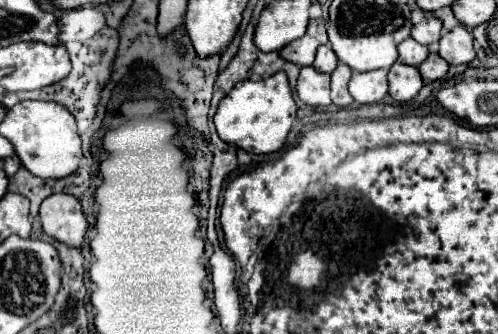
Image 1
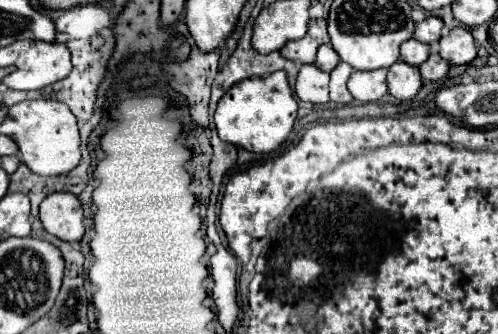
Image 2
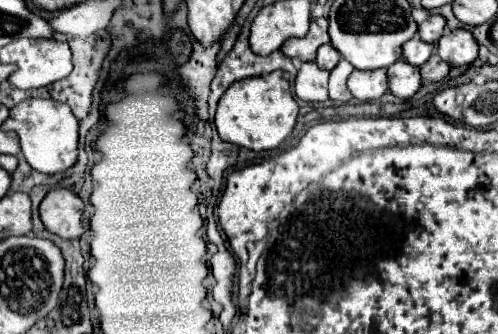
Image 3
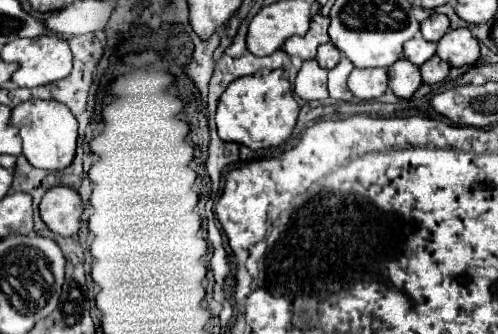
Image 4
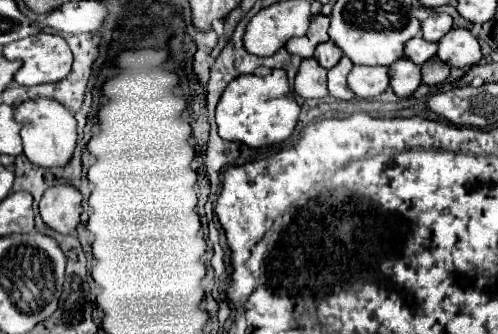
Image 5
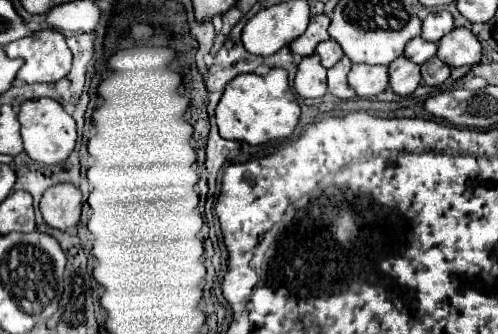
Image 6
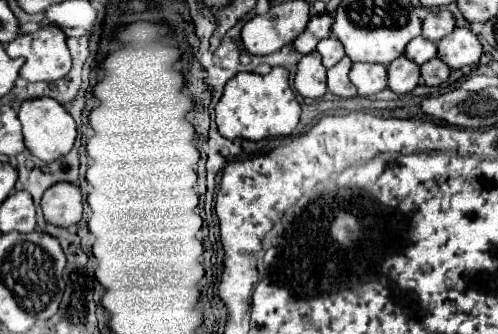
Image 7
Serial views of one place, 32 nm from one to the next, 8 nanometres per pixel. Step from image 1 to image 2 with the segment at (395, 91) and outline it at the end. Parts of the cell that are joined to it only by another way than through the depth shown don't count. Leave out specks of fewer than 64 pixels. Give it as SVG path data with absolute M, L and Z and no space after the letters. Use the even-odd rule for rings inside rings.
M398 60L388 68L388 92L394 98L410 100L418 94L420 86L422 86L422 78L416 66Z

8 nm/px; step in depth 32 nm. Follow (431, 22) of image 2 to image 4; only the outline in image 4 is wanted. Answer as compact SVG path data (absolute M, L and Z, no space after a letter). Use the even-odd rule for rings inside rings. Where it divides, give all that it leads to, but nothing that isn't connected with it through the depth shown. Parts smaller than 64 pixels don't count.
M430 14L422 24L420 24L420 32L422 38L428 42L438 42L446 30L450 28L450 20L446 14Z

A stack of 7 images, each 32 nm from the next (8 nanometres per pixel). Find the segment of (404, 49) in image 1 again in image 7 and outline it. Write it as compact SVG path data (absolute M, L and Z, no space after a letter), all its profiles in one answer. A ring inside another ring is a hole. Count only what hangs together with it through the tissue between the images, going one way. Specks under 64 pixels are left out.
M418 36L416 40L410 40L408 46L406 46L406 58L410 58L412 62L416 62L418 66L422 66L424 62L436 58L438 50L436 50L436 44Z

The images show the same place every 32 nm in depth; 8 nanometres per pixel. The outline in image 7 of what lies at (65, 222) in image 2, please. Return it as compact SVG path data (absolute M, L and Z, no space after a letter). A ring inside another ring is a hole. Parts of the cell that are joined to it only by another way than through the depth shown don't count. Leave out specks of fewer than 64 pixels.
M60 182L48 188L42 196L44 218L60 228L76 226L82 218L82 192L78 184Z

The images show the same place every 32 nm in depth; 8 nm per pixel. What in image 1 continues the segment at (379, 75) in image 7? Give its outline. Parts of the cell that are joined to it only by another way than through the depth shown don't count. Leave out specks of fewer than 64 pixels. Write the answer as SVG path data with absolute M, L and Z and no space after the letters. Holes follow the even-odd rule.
M372 70L372 72L354 74L348 84L348 90L358 104L380 102L388 94L386 70Z

